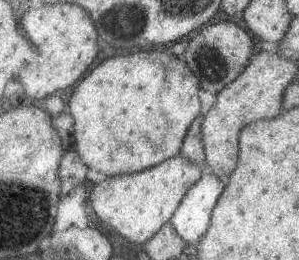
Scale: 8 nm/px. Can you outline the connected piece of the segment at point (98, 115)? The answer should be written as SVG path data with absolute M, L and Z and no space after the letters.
M133 49L133 51L119 53L119 55L115 57L105 59L97 68L91 71L89 77L85 77L85 79L77 85L77 89L73 91L66 106L66 111L68 111L70 115L73 115L73 118L76 120L76 151L81 155L83 162L91 170L102 172L107 177L143 172L169 159L178 157L182 153L182 148L185 139L188 137L189 129L192 128L197 117L201 116L201 97L199 97L199 91L201 91L201 89L200 79L189 69L188 63L186 61L181 61L181 59L175 57L175 55L167 55L165 51L153 51L153 49L151 49L151 51L135 51L135 49Z

